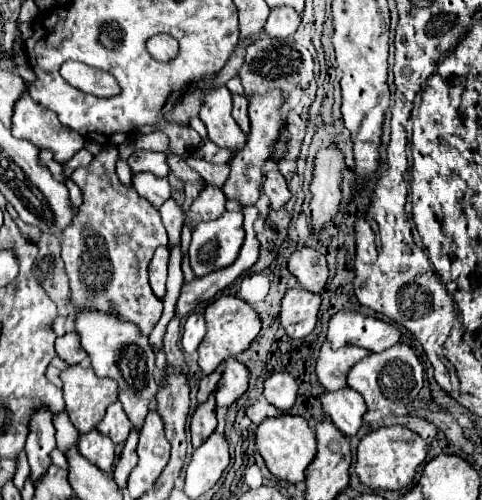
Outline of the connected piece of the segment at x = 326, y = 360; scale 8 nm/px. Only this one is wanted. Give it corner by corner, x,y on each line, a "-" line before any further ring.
324,342
316,360
318,382
330,392
340,390
342,386
346,386
346,370
350,370
350,366
354,366
368,354
370,352
360,346
342,346
334,350
330,342

